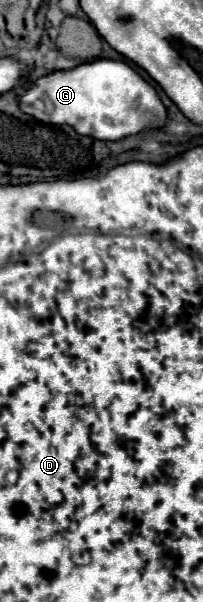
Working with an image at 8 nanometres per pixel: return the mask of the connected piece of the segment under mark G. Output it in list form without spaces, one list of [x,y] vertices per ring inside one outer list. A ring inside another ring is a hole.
[[[104,58],[38,78],[24,92],[20,108],[40,122],[68,124],[82,136],[112,142],[166,124],[166,108],[158,92],[126,62]]]

